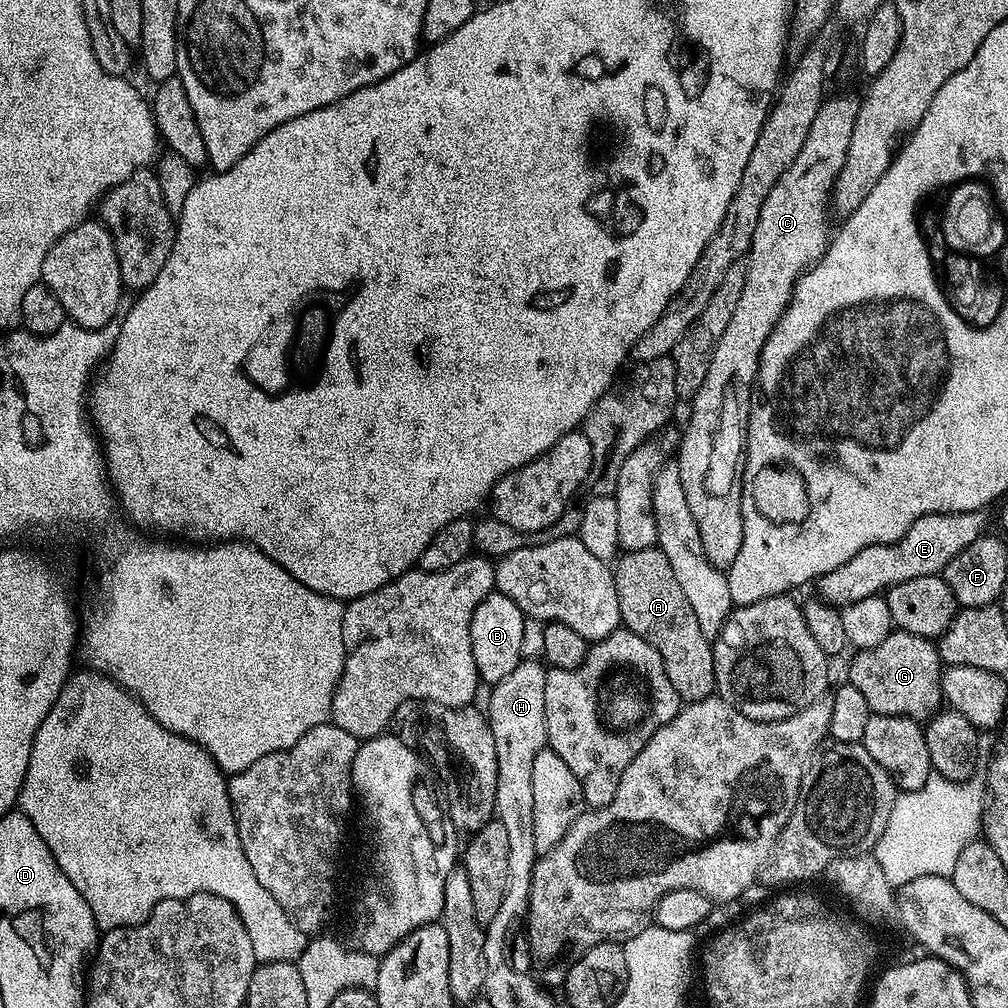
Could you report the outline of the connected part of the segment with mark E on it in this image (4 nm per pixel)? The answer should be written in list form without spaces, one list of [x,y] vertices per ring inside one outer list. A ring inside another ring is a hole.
[[[980,509],[968,512],[936,512],[924,515],[911,524],[906,532],[894,544],[875,544],[864,547],[850,561],[842,563],[828,571],[818,581],[819,597],[836,607],[844,607],[851,602],[879,595],[898,582],[911,578],[935,576],[943,573],[951,558],[956,557],[971,542],[985,533],[989,511]]]

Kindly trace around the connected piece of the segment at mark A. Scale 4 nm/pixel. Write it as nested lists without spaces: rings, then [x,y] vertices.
[[[655,546],[646,550],[624,552],[615,561],[614,575],[618,590],[621,625],[634,634],[646,638],[646,642],[650,642],[650,646],[658,650],[662,658],[662,666],[666,666],[666,678],[674,682],[674,690],[678,690],[681,701],[704,700],[713,695],[716,692],[716,679],[714,678],[712,646],[706,634],[702,634],[702,629],[698,626],[698,618],[694,614],[694,609],[690,607],[690,602],[686,602],[686,594],[682,594],[678,581],[674,579],[674,570],[670,567],[670,562],[666,562],[666,554],[662,554]]]

